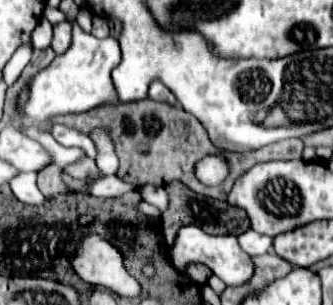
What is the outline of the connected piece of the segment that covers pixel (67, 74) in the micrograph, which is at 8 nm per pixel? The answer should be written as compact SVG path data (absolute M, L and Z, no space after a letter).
M75 20L72 24L72 46L66 54L56 56L52 64L44 70L40 70L28 88L28 100L22 108L22 114L18 114L20 130L36 128L40 132L52 132L52 118L58 114L72 114L72 112L86 112L100 104L116 102L116 90L112 88L110 72L120 64L120 48L118 42L108 36L104 40L94 38L92 34L86 34L80 30Z

